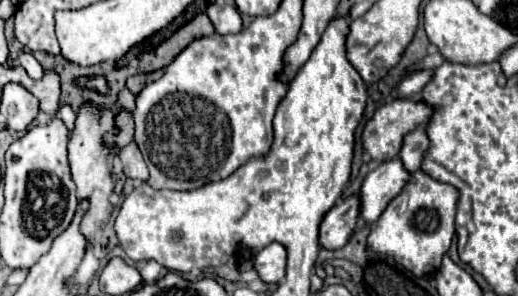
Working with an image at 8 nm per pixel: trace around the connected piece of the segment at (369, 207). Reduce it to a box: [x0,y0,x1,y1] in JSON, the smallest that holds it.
[360,158,410,224]

